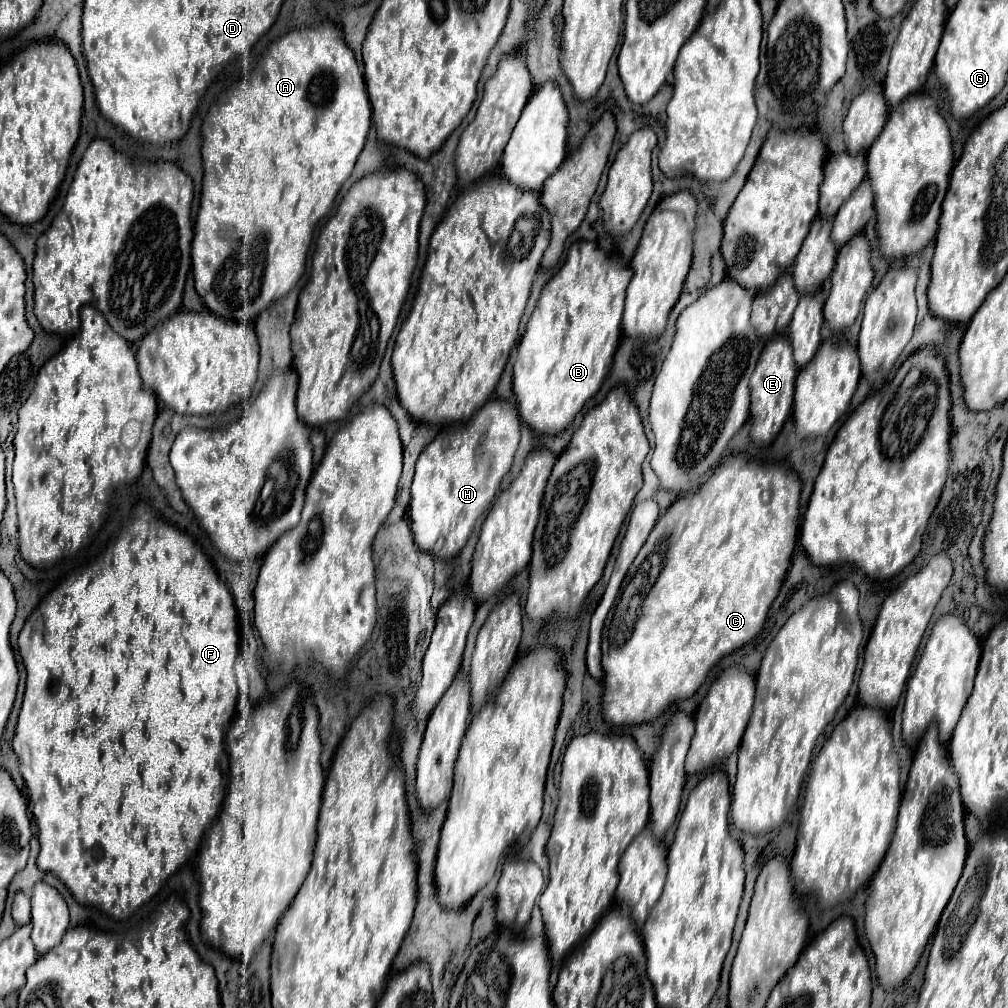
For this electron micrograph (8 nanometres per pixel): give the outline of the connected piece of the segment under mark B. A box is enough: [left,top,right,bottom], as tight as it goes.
[514,241,632,435]

